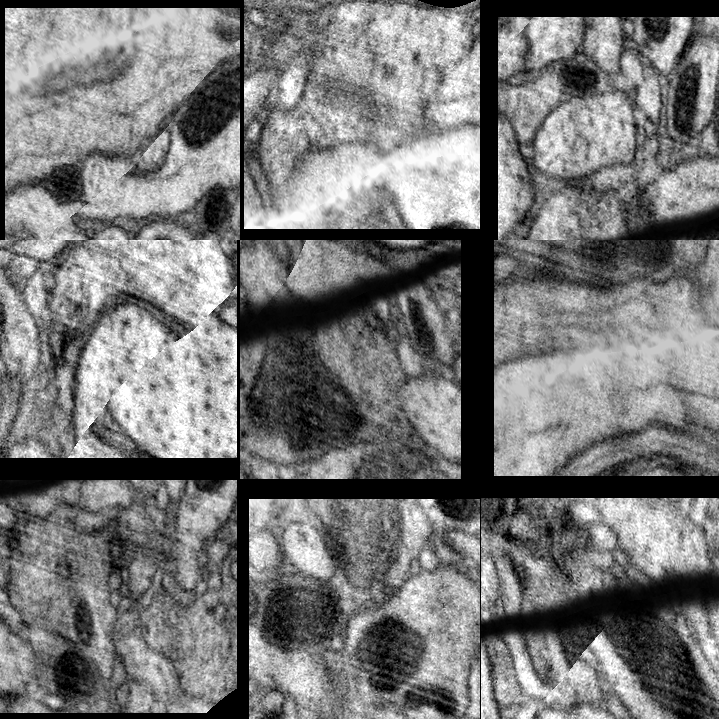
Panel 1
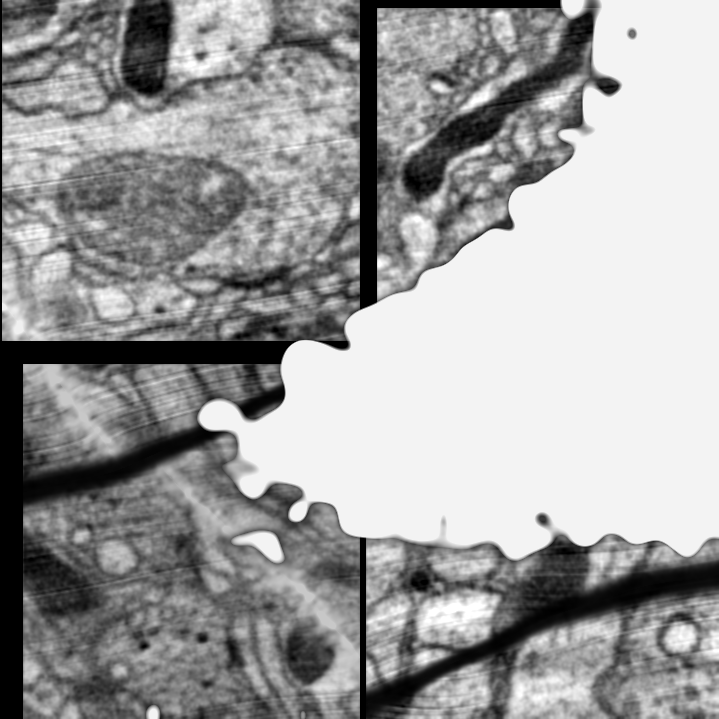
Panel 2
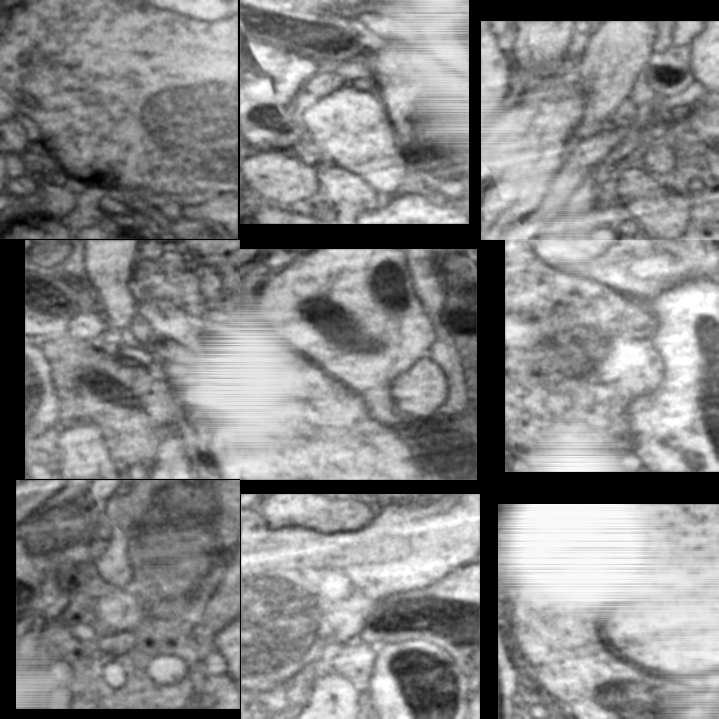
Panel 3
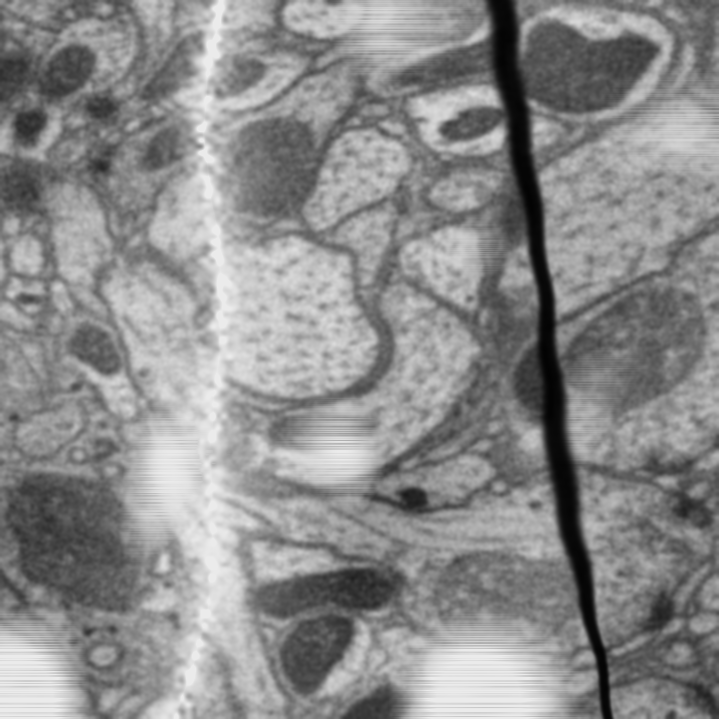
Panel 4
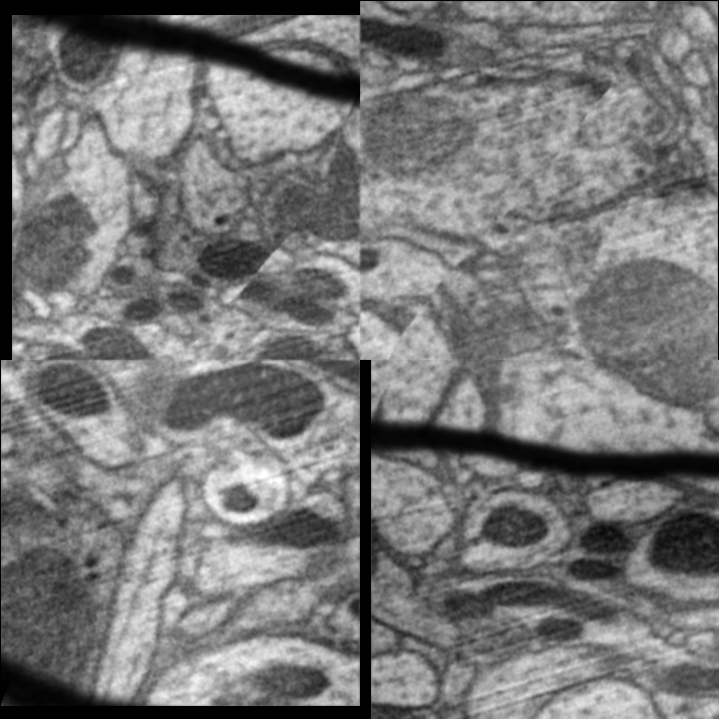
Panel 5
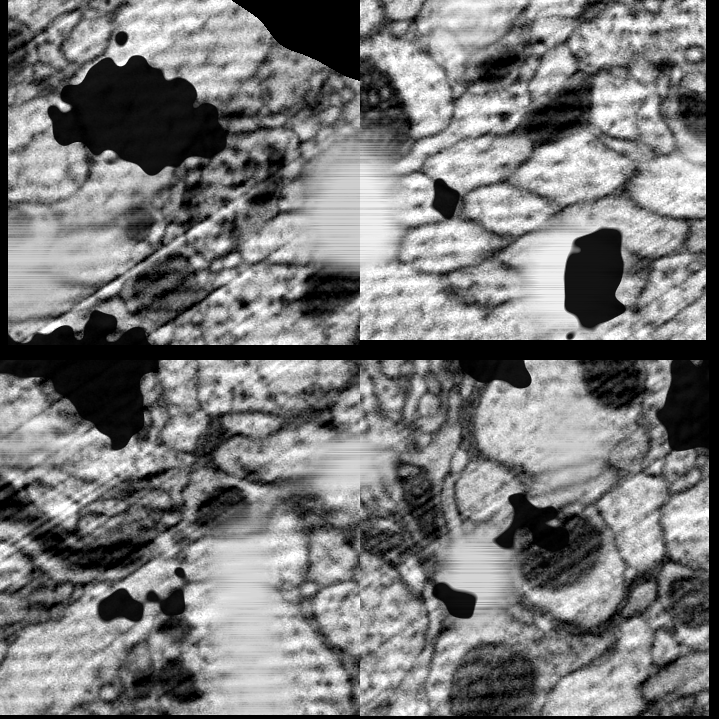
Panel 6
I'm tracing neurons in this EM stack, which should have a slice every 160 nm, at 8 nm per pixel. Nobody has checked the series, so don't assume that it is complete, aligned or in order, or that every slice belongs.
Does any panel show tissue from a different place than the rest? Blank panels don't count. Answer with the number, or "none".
6

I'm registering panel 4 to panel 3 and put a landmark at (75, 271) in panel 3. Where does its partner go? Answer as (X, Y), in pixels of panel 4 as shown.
(196, 40)

